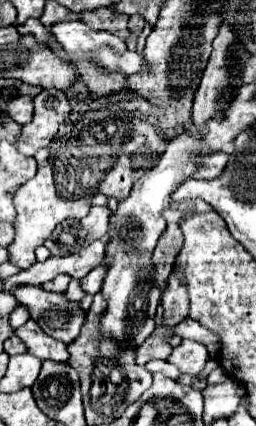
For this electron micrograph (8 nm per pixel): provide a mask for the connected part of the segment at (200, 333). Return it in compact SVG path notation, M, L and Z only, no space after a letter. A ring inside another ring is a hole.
M188 317L173 328L173 334L203 344L207 348L210 357L218 356L218 352L222 348L220 336L216 332L208 330L200 323Z

